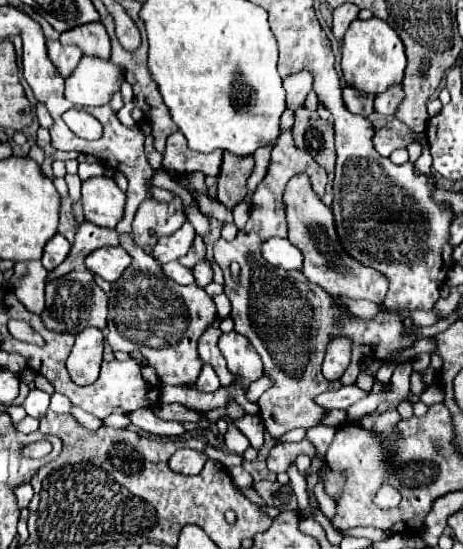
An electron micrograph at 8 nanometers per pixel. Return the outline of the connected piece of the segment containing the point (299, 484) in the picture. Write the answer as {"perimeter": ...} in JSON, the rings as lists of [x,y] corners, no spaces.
{"perimeter":[[[292,464],[292,468],[286,470],[286,474],[290,476],[290,486],[298,498],[298,506],[306,508],[308,506],[308,490],[306,490],[306,478],[298,472],[296,464]]]}

